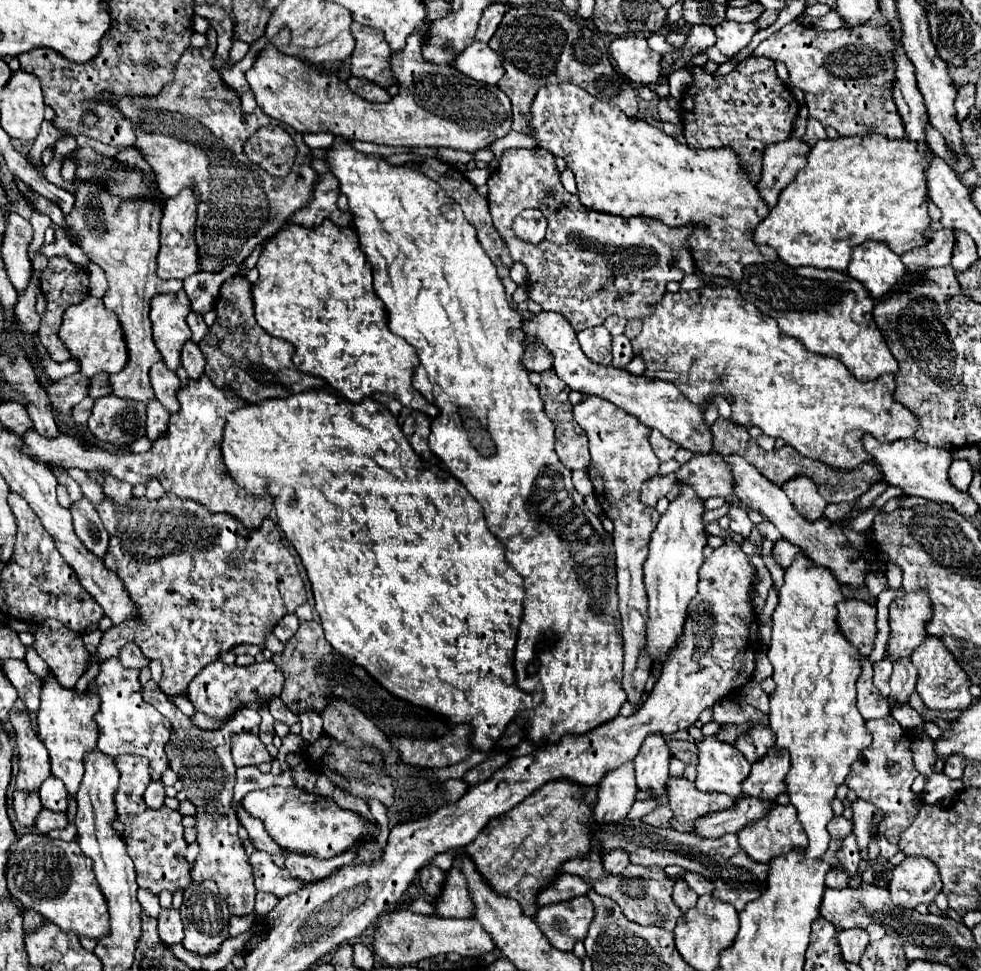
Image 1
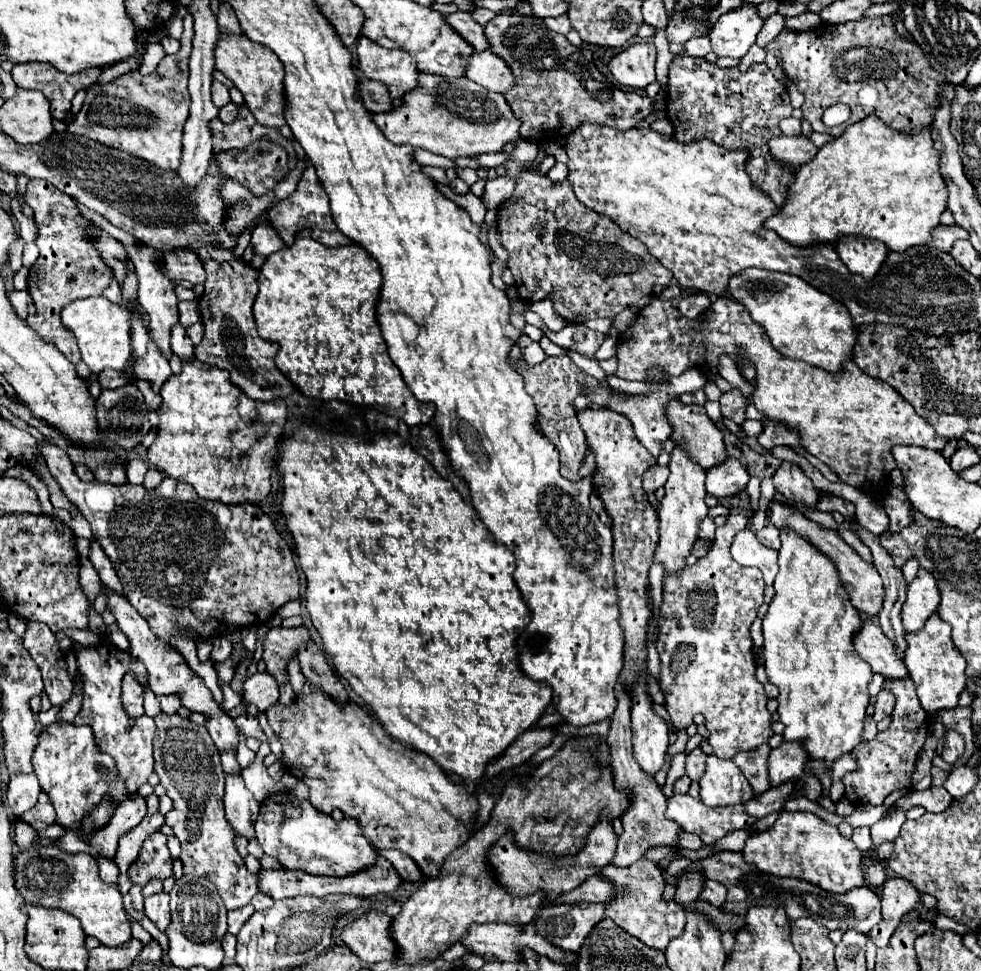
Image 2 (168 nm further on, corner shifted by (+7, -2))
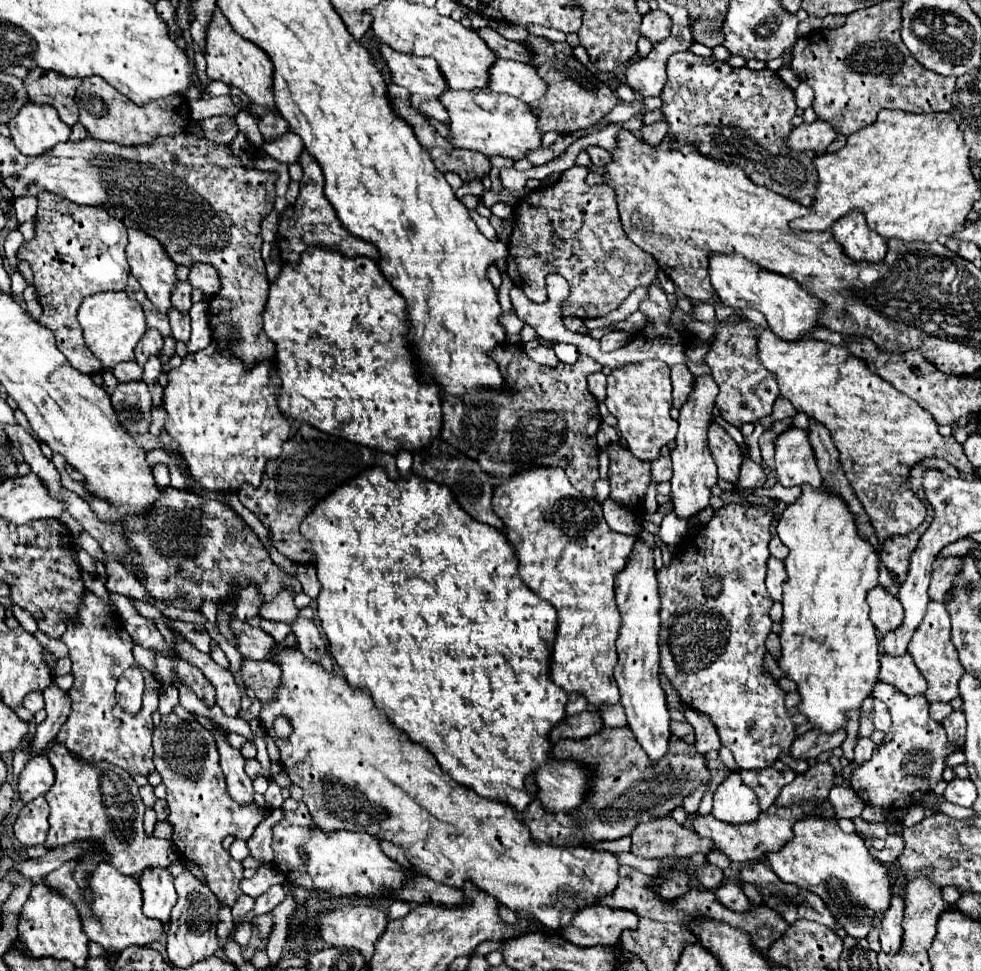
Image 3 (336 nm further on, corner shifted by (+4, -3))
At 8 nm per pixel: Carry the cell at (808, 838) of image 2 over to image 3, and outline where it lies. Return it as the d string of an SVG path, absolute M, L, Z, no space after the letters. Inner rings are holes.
M803 818L793 826L793 840L779 852L767 854L771 870L789 884L809 890L827 902L833 918L845 932L857 940L867 938L871 922L877 914L883 914L891 902L891 882L887 868L873 860L865 840L859 834L845 834L835 820Z

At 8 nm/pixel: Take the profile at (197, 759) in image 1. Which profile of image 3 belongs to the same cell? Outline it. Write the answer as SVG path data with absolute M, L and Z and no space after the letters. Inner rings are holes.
M177 714L161 718L161 724L153 732L153 764L167 786L169 818L167 822L175 828L173 842L179 854L195 862L207 876L211 892L223 902L233 906L241 894L239 882L243 880L243 866L235 862L221 842L227 834L239 840L247 840L255 826L271 812L263 806L241 806L235 802L225 786L225 776L219 766L219 752L213 734L195 720L183 720Z

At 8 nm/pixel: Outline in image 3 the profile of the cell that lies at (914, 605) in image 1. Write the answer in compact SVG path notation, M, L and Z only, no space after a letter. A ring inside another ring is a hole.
M949 556L949 558L937 558L941 560L939 570L933 570L931 584L929 584L929 598L941 602L945 594L951 590L951 582L955 580L955 572L961 570L963 562L959 556Z

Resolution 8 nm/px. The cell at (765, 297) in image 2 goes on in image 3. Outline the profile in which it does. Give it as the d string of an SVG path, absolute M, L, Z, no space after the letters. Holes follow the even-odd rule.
M711 254L709 278L719 300L725 306L759 310L769 322L769 328L783 340L799 340L801 334L807 334L807 330L813 330L815 326L819 326L817 316L821 312L821 304L817 298L803 292L803 288L795 280L763 270L759 264L739 254L731 254L731 256Z

